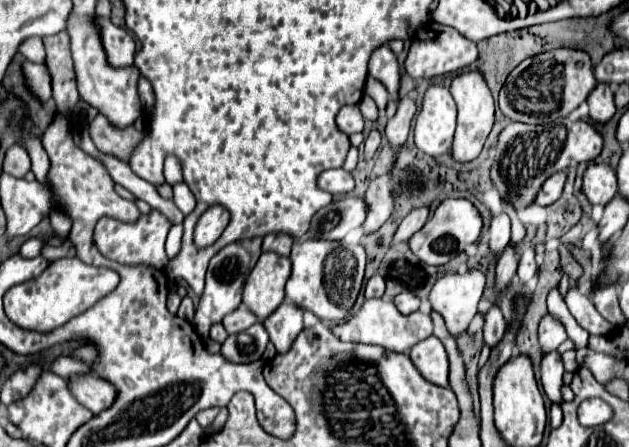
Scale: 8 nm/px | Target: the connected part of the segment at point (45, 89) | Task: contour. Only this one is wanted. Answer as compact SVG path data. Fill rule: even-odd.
M25 61L23 63L23 79L27 89L41 101L47 103L51 99L51 77L45 65Z

